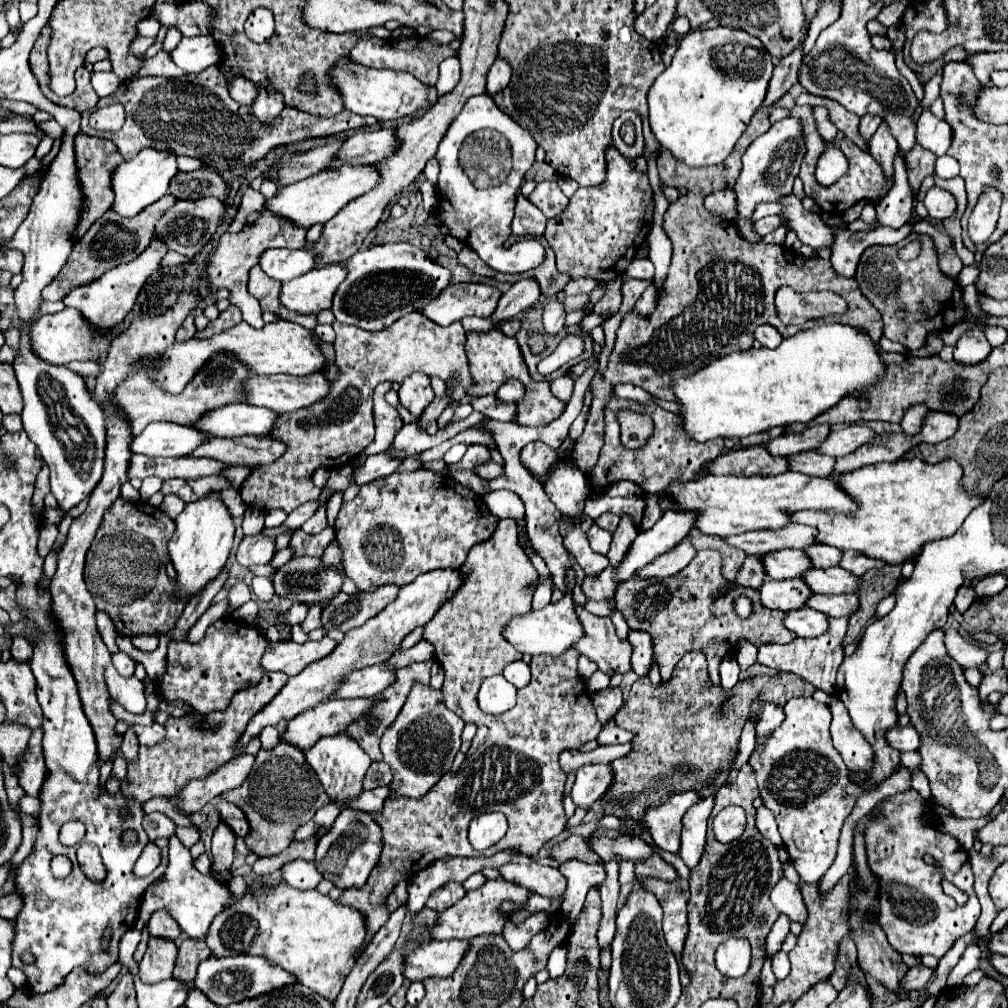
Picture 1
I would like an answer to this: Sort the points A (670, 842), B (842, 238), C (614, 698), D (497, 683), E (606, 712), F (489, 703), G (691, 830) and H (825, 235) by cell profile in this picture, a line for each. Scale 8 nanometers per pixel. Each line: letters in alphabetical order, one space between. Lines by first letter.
A
B
C E
D F
G
H

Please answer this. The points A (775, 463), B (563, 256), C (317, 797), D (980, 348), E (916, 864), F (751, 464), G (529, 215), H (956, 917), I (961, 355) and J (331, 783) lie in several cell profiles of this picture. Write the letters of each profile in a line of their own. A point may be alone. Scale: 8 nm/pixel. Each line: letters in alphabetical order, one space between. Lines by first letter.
A F
B
C
D I
E H
G
J

